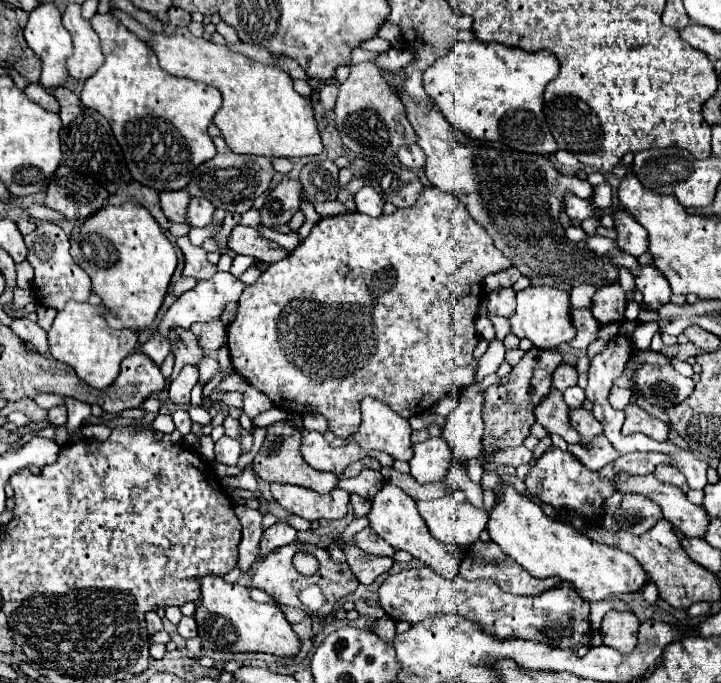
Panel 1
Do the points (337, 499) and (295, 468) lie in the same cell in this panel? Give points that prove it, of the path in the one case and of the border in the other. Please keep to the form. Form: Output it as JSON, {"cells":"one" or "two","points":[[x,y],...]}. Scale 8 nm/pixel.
{"cells":"two","points":[[271,483],[295,484],[296,486],[309,488],[321,495],[328,494],[328,492],[337,487]]}

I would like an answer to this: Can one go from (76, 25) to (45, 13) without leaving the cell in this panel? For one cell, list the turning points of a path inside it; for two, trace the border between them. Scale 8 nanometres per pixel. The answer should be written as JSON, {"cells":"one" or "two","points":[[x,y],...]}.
{"cells":"two","points":[[62,10],[62,24],[72,35],[73,42],[73,54],[66,62],[69,77]]}

